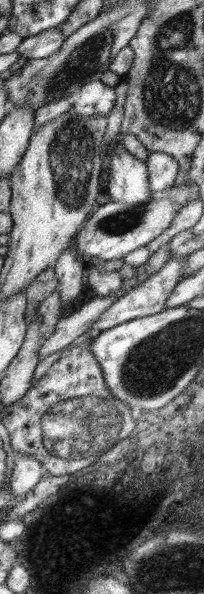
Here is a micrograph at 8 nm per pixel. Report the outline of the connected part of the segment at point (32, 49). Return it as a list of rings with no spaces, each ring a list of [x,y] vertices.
[[[61,25],[45,30],[40,34],[23,38],[16,50],[17,53],[26,59],[41,59],[55,54],[66,38],[60,27]]]

